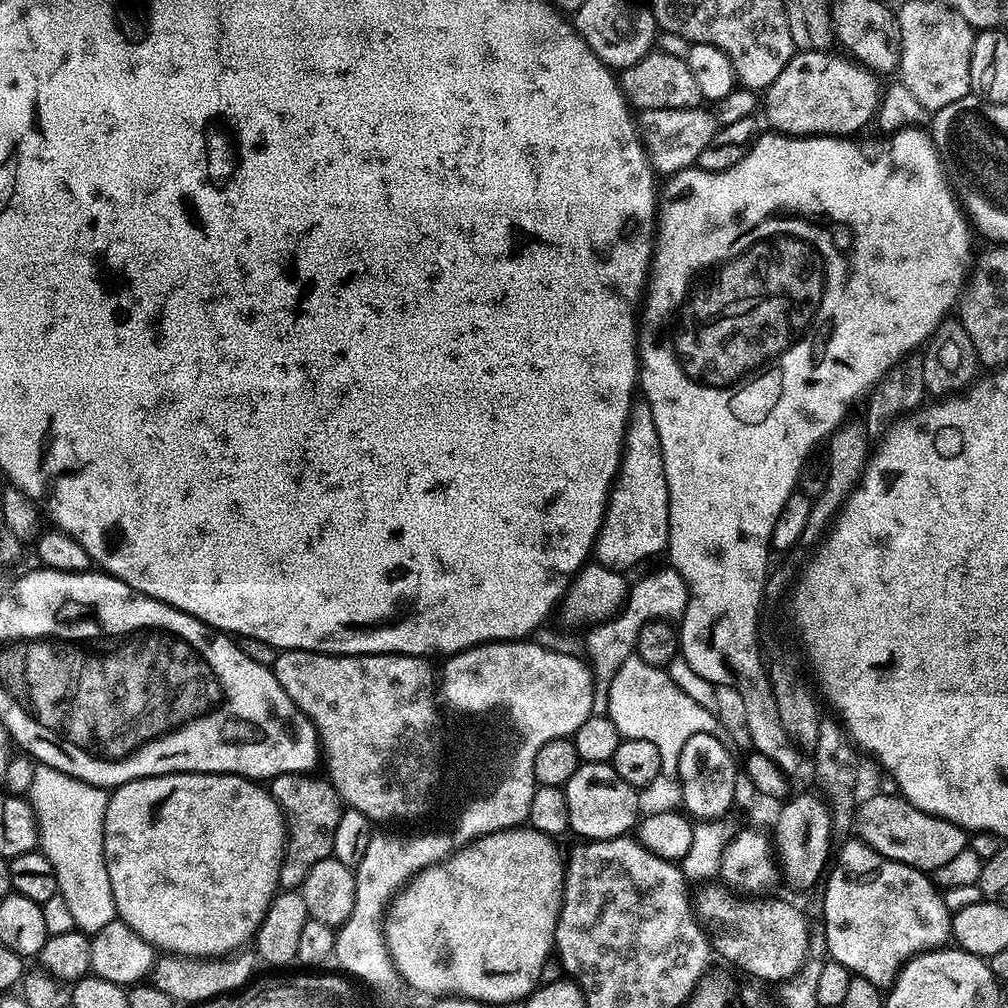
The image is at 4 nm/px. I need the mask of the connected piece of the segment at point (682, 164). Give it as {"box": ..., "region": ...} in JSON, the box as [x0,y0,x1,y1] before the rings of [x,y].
{"box":[638,106,718,174],"region":[[[704,106],[695,108],[667,108],[644,110],[639,113],[638,127],[648,153],[650,163],[657,173],[675,174],[693,167],[699,161],[702,150],[710,146],[718,131],[718,121]]]}

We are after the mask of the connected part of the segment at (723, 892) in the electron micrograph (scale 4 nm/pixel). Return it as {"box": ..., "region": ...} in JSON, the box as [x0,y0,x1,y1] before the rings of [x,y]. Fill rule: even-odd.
{"box":[698,886,812,982],"region":[[[716,886],[701,887],[704,889],[700,892],[700,900],[698,896],[698,915],[710,929],[712,947],[719,959],[721,956],[722,959],[729,960],[736,967],[742,968],[752,976],[757,976],[760,980],[776,980],[775,982],[790,979],[809,963],[808,947],[812,944],[812,936],[808,933],[808,920],[794,905],[787,904],[784,900],[764,900],[761,904],[755,904],[752,901],[755,899],[741,898],[727,887],[712,887]]]}

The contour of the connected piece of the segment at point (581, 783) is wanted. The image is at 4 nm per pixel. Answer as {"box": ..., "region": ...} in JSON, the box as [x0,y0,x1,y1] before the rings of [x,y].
{"box":[563,763,641,841],"region":[[[581,763],[580,767],[574,770],[563,790],[570,814],[568,827],[573,833],[576,831],[585,841],[609,840],[615,836],[631,833],[637,827],[638,817],[641,815],[641,793],[631,788],[622,778],[618,778],[611,763]]]}

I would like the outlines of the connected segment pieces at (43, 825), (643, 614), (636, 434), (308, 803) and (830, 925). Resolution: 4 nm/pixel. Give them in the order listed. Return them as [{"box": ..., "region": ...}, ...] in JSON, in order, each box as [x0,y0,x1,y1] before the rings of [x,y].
[{"box":[26,764,117,934],"region":[[[36,764],[35,767],[33,784],[26,799],[36,815],[36,827],[40,829],[39,851],[50,858],[50,866],[54,866],[56,891],[66,900],[75,927],[89,934],[97,932],[102,930],[102,926],[110,926],[110,922],[117,919],[114,890],[110,890],[110,874],[106,874],[104,857],[104,819],[109,789],[87,784],[70,774],[62,774],[62,770],[54,770],[54,766]]]},{"box":[584,566,688,715],"region":[[[665,566],[661,572],[653,576],[644,576],[636,585],[629,587],[626,592],[626,599],[619,612],[609,616],[606,620],[593,623],[585,637],[584,644],[586,654],[592,659],[590,661],[593,675],[594,687],[592,690],[592,715],[605,715],[607,710],[607,692],[615,671],[622,666],[626,658],[635,653],[636,639],[642,630],[651,620],[662,620],[665,622],[676,622],[681,619],[688,605],[688,587],[681,576],[676,573],[675,568]]]},{"box":[595,398,670,574],"region":[[[640,398],[632,407],[620,470],[608,496],[604,522],[596,536],[595,563],[624,574],[627,573],[627,568],[632,568],[659,552],[661,555],[668,547],[669,522],[670,494],[666,486],[658,426],[654,426],[654,414],[647,400]]]},{"box":[270,772,342,890],"region":[[[295,772],[294,774],[282,774],[273,776],[270,781],[270,791],[276,805],[280,807],[280,813],[284,817],[284,854],[280,859],[280,883],[284,890],[296,890],[301,887],[304,879],[310,872],[310,868],[316,862],[332,856],[334,846],[334,830],[338,830],[338,818],[342,811],[342,801],[336,789],[327,779],[319,780],[316,774]]]},{"box":[823,838,952,989],"region":[[[859,838],[848,840],[844,845],[837,847],[834,852],[834,859],[831,861],[830,867],[826,872],[826,879],[823,881],[824,888],[824,940],[828,943],[827,955],[831,959],[836,960],[842,966],[846,966],[853,976],[861,976],[866,978],[866,982],[874,982],[874,986],[880,989],[887,989],[896,980],[900,967],[907,960],[911,960],[920,952],[930,952],[934,948],[943,948],[949,943],[952,934],[952,912],[948,910],[944,904],[943,895],[938,891],[937,885],[934,883],[933,877],[927,871],[919,868],[911,868],[908,864],[903,864],[897,860],[886,858],[882,854],[878,854],[878,850],[874,850]]]}]

